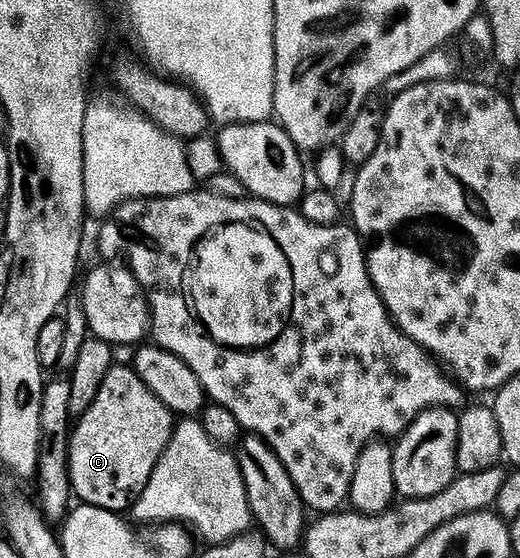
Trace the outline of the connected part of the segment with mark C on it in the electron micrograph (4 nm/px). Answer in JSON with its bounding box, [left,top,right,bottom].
[68,364,174,511]

